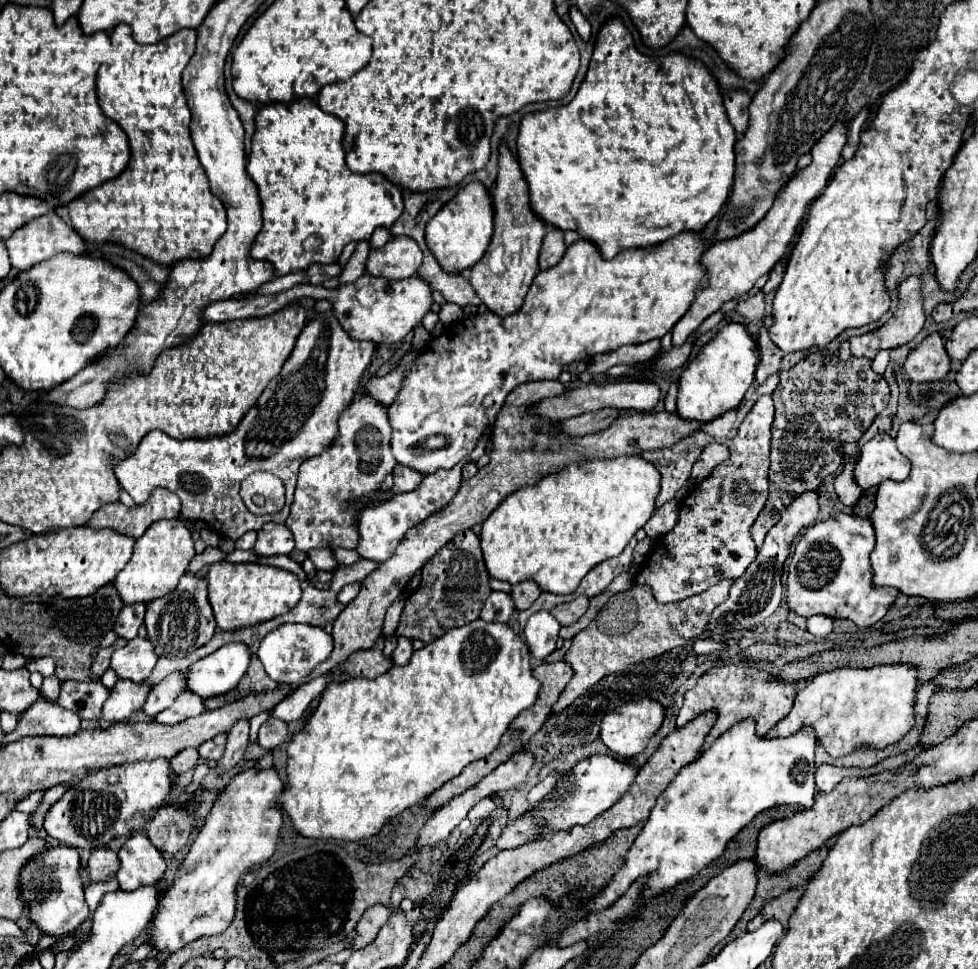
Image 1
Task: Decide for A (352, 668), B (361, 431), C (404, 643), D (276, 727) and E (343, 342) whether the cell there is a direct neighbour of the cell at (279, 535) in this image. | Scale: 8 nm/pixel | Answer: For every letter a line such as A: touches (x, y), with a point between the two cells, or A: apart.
A: apart
B: touches (292, 535)
C: apart
D: apart
E: touches (273, 522)

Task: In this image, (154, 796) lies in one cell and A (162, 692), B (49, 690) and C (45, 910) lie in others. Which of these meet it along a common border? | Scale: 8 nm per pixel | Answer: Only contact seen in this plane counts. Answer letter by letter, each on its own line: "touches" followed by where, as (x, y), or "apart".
A: apart
B: apart
C: touches (71, 846)

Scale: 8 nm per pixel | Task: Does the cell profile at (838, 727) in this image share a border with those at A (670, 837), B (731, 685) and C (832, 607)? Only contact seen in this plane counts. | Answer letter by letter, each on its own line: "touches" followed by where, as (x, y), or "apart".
A: touches (794, 732)
B: touches (788, 712)
C: apart

